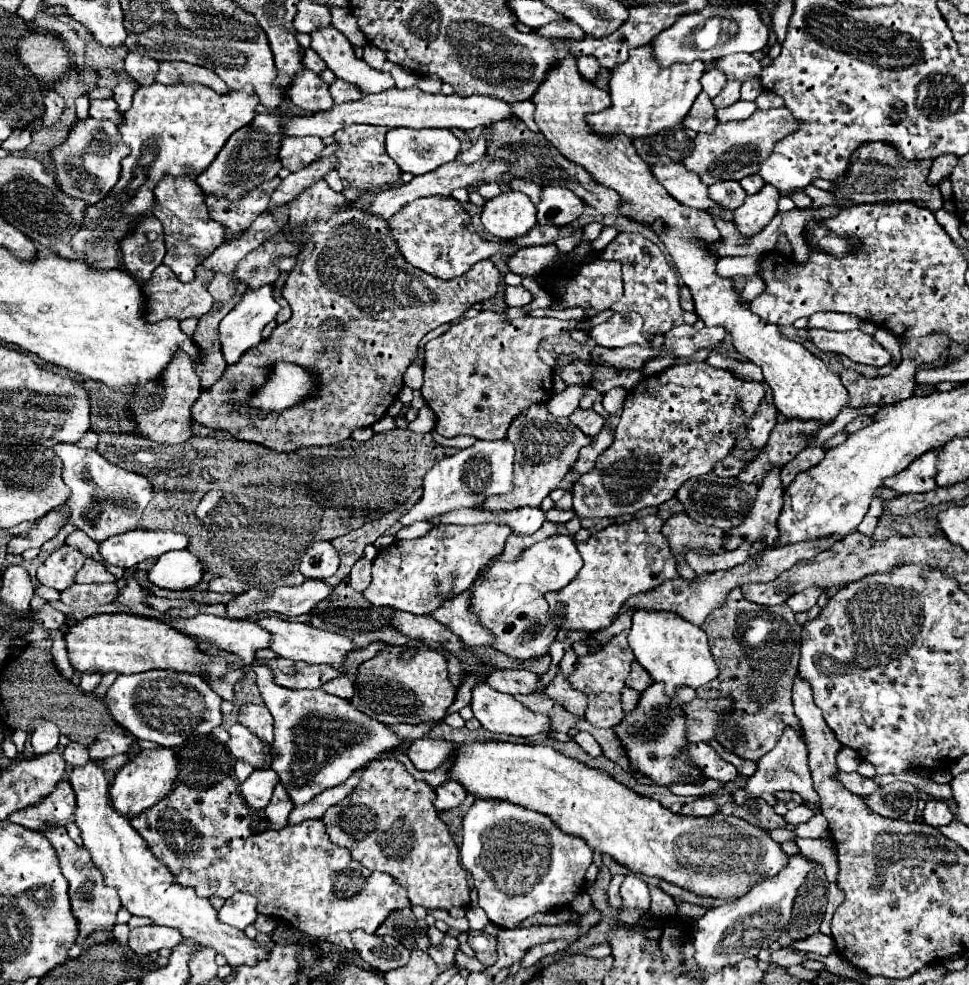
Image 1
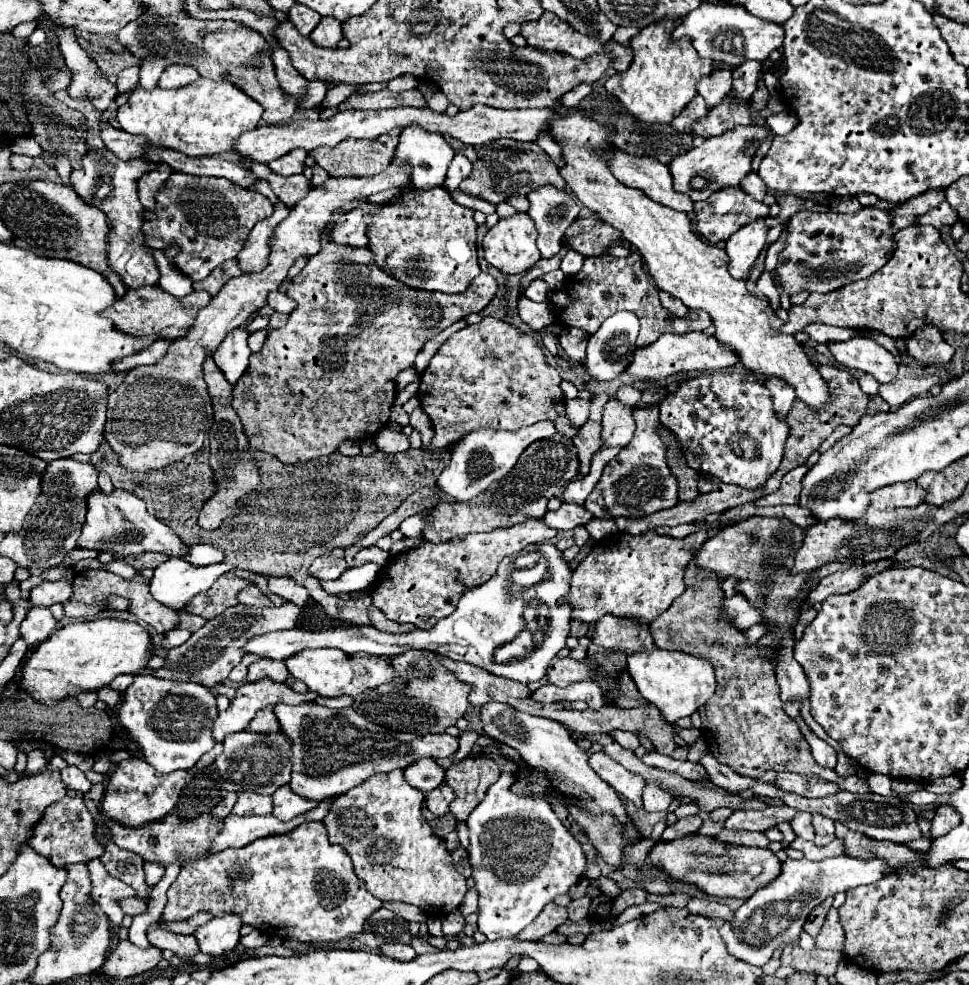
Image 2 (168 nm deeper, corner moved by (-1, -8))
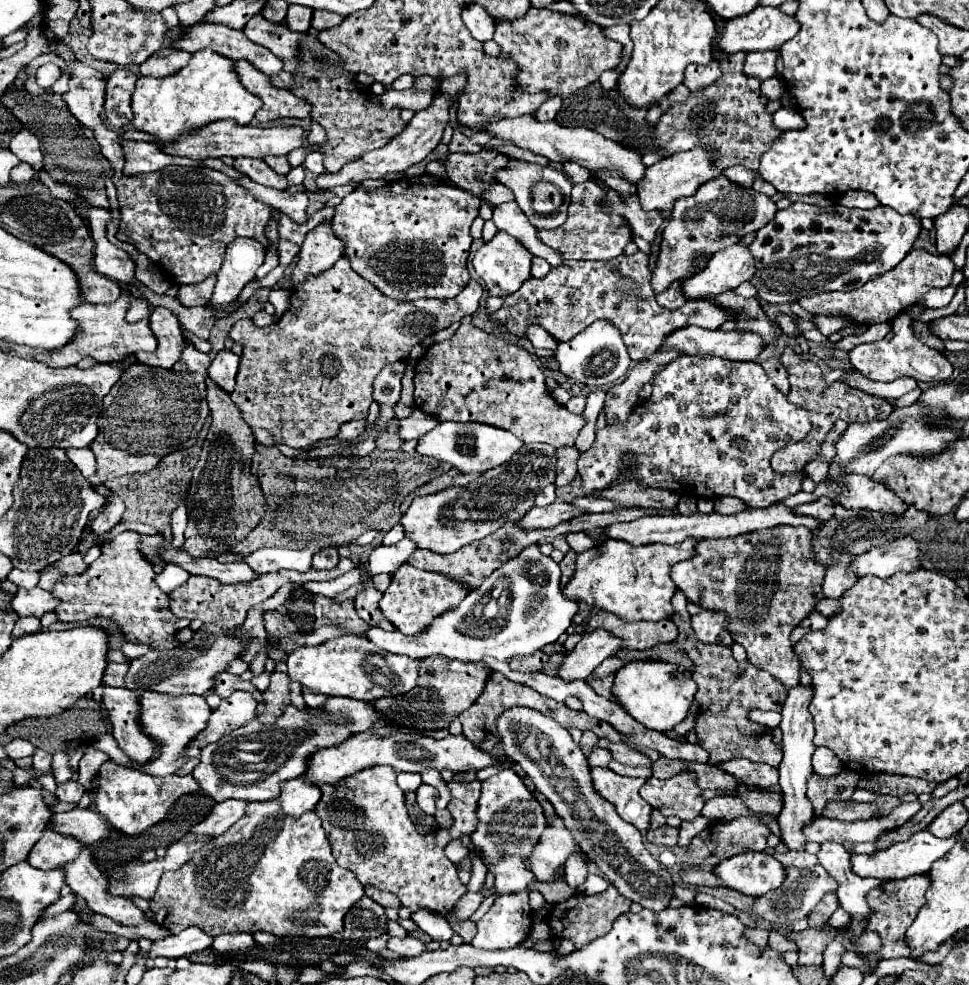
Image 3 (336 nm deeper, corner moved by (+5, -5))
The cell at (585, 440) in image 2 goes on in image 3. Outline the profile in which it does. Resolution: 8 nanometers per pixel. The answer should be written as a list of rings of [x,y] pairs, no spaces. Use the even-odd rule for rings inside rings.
[[[561,446],[557,450],[557,480],[555,486],[565,486],[567,482],[571,482],[577,476],[577,460],[579,460],[581,452],[577,450],[577,446]]]

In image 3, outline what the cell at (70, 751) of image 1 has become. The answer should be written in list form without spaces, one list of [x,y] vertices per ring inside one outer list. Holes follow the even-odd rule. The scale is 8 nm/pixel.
[[[67,780],[63,784],[57,784],[57,790],[55,790],[55,794],[61,802],[79,802],[83,792],[85,792],[85,788],[77,780]]]

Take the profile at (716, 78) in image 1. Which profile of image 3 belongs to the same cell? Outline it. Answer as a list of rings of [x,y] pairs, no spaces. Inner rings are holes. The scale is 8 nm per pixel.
[[[713,60],[711,64],[707,66],[701,66],[701,64],[691,64],[687,70],[685,70],[685,86],[691,90],[691,92],[697,92],[697,90],[703,90],[705,86],[711,86],[717,78],[721,78],[721,68],[719,68],[719,62]]]

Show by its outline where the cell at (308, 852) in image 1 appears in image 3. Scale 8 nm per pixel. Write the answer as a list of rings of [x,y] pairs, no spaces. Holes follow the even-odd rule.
[[[275,800],[251,802],[247,814],[235,826],[217,836],[211,846],[195,852],[193,860],[175,872],[161,876],[155,896],[149,900],[153,920],[163,924],[171,934],[189,926],[199,926],[217,936],[223,932],[269,932],[275,936],[327,938],[343,930],[343,918],[355,902],[365,896],[365,888],[357,878],[341,868],[333,854],[321,820],[315,812],[305,812],[301,818],[289,818],[281,812]]]

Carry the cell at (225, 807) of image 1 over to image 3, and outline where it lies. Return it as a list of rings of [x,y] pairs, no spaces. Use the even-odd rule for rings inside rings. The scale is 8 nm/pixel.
[[[73,808],[69,812],[53,814],[51,816],[53,830],[61,830],[63,834],[73,834],[79,842],[87,846],[105,840],[111,834],[111,826],[91,808]]]

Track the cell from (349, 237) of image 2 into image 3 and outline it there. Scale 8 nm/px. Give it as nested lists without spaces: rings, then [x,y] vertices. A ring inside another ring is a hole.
[[[323,222],[313,228],[299,252],[299,262],[293,270],[293,286],[303,282],[309,274],[319,274],[321,270],[331,268],[345,254],[345,242],[333,234],[331,222]]]

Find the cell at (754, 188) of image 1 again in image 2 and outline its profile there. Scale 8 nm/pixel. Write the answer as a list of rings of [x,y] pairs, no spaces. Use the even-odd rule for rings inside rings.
[[[757,173],[745,175],[745,177],[741,179],[741,189],[743,189],[745,193],[749,193],[751,197],[755,197],[757,201],[763,201],[763,197],[765,197],[765,193],[767,193],[767,187],[763,185],[763,181],[761,181],[761,177],[759,177]]]

